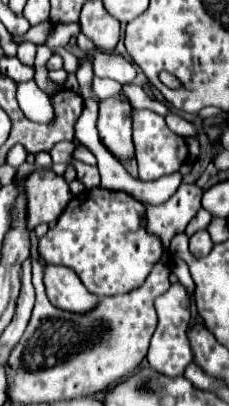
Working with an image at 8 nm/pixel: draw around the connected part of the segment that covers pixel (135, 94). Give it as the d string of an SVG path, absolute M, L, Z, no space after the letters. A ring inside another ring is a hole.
M123 85L122 93L128 98L134 110L149 109L162 116L168 113L167 104L151 98L140 86Z

